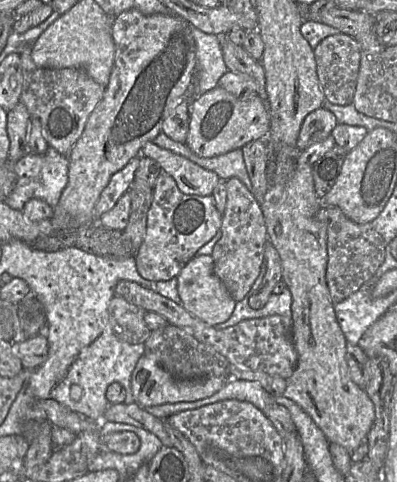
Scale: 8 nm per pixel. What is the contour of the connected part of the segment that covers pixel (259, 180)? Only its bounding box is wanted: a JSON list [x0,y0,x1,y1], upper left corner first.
[242,139,268,205]

